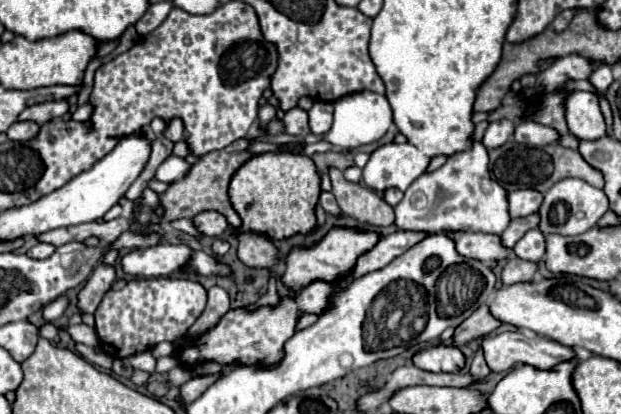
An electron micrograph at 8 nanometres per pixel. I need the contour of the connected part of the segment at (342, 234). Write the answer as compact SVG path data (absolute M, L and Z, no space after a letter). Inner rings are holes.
M333 228L319 244L315 244L313 248L295 248L289 256L287 256L287 268L283 274L283 282L285 286L299 290L305 288L307 284L311 284L313 280L327 280L333 282L345 274L351 272L351 268L355 266L357 256L361 256L365 250L373 248L377 244L379 236L373 232L357 232L357 230L349 230L349 228Z

